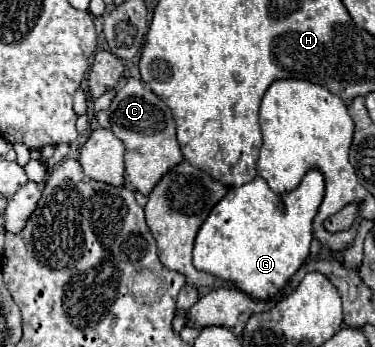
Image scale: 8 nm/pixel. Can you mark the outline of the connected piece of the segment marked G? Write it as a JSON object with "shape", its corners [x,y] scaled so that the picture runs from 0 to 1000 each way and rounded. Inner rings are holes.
{"shape":[[[845,487],[819,499],[803,533],[760,562],[723,550],[701,510],[611,545],[525,666],[515,764],[621,816],[664,856],[707,867],[739,850],[824,735],[835,689],[829,637],[845,620],[861,556],[867,527]]]}

